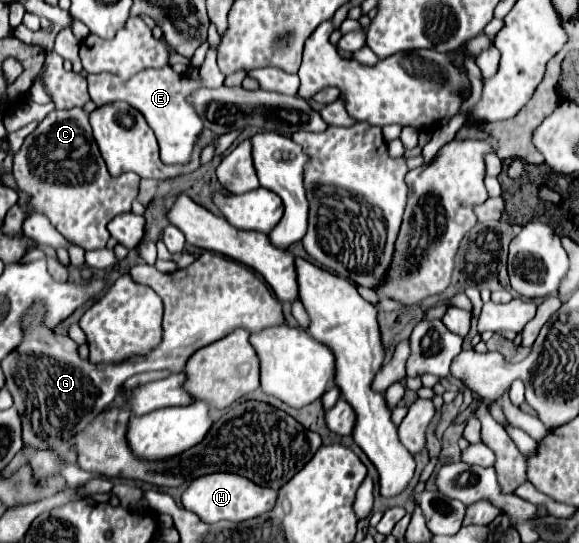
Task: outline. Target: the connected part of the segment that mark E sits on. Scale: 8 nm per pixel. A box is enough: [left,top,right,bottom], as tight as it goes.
[87,46,225,164]

